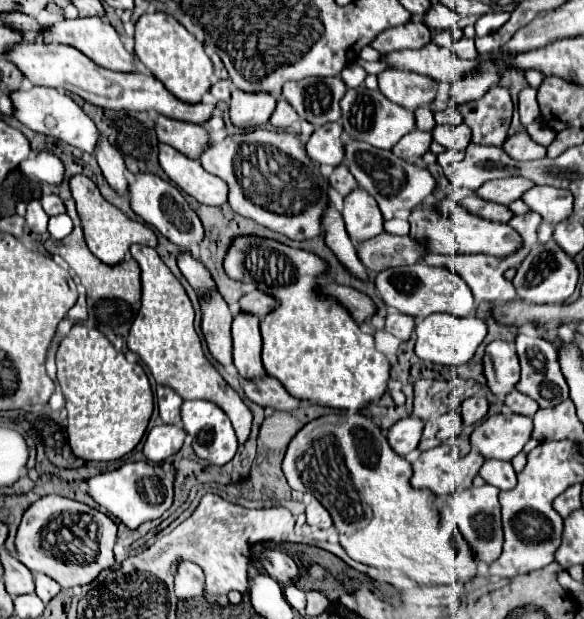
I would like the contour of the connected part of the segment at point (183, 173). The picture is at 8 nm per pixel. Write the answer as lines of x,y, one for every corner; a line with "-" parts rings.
158,144
158,162
178,188
200,204
226,204
226,184
218,176
206,174
198,160
188,158
166,144

